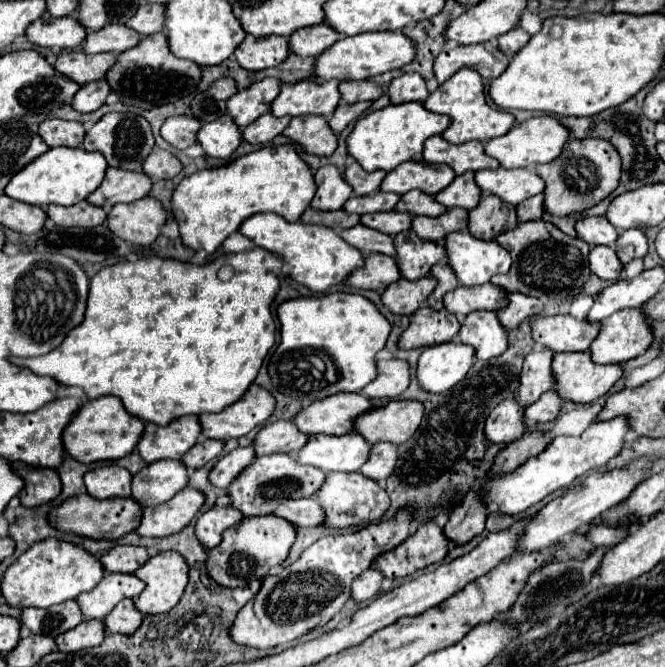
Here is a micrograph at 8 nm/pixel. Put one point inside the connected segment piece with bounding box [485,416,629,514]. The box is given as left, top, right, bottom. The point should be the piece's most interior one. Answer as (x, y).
(567, 457)

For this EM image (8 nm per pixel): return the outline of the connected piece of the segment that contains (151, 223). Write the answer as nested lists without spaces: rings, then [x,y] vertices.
[[[153,196],[141,198],[137,202],[131,204],[115,204],[113,210],[107,216],[107,224],[111,228],[111,232],[135,246],[149,246],[155,242],[155,238],[161,234],[161,226],[167,222],[167,212],[161,206],[161,202]]]

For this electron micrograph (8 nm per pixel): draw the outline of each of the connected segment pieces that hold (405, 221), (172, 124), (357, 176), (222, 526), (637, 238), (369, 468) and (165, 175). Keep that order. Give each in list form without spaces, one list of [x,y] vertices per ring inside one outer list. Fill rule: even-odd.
[[[397,210],[377,212],[377,214],[363,214],[361,216],[361,224],[369,226],[369,228],[375,228],[375,230],[381,230],[381,232],[391,234],[391,236],[409,230],[411,222],[413,222],[413,214],[397,212]]]
[[[183,114],[183,116],[171,116],[161,126],[161,136],[175,148],[187,148],[193,142],[197,142],[197,132],[201,128],[201,120],[195,116]]]
[[[351,160],[345,168],[345,180],[353,186],[357,196],[377,192],[383,178],[385,178],[385,172],[365,172],[361,166],[357,166],[355,160]]]
[[[215,506],[207,512],[203,512],[197,520],[197,526],[195,526],[195,534],[197,538],[201,540],[201,544],[211,550],[215,548],[219,542],[221,542],[221,534],[241,522],[241,512],[237,512],[237,508],[229,508],[229,506]]]
[[[631,228],[619,234],[615,242],[615,252],[623,264],[629,264],[633,258],[643,258],[649,250],[649,242],[643,230]]]
[[[375,444],[371,448],[369,460],[363,464],[361,472],[369,476],[371,480],[387,480],[393,474],[393,468],[397,464],[397,444]]]
[[[155,148],[143,162],[143,172],[149,174],[153,180],[169,180],[175,178],[183,170],[183,164],[171,152]]]

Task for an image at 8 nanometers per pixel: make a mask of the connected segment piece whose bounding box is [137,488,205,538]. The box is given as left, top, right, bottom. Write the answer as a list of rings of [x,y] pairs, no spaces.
[[[185,488],[157,508],[145,508],[137,532],[141,536],[171,536],[181,532],[205,504],[205,494],[195,488]]]

